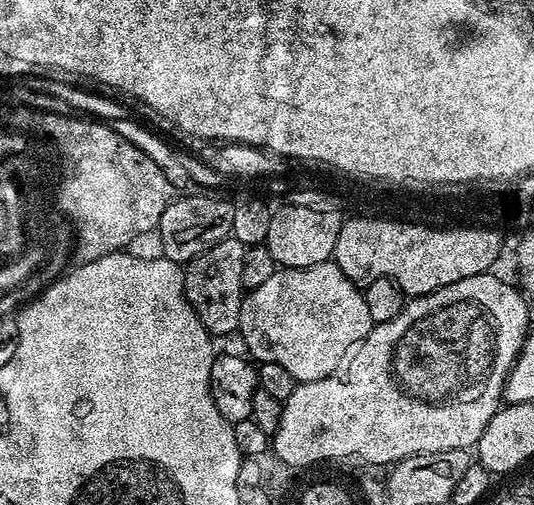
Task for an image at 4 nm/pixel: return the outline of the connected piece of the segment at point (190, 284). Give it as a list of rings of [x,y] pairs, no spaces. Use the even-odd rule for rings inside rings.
[[[226,237],[184,264],[185,296],[210,336],[229,335],[241,326],[241,304],[247,294],[243,285],[243,257],[246,246]]]

